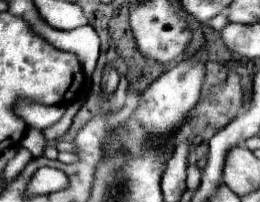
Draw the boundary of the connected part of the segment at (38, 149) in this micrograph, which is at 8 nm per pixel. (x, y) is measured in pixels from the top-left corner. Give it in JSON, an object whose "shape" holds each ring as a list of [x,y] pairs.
{"shape":[[[28,128],[28,132],[26,132],[24,140],[20,142],[20,146],[28,148],[28,150],[32,152],[32,156],[34,156],[34,158],[38,158],[38,156],[42,156],[42,154],[44,154],[46,144],[48,144],[48,140],[44,138],[42,130],[38,130],[38,128]]]}

